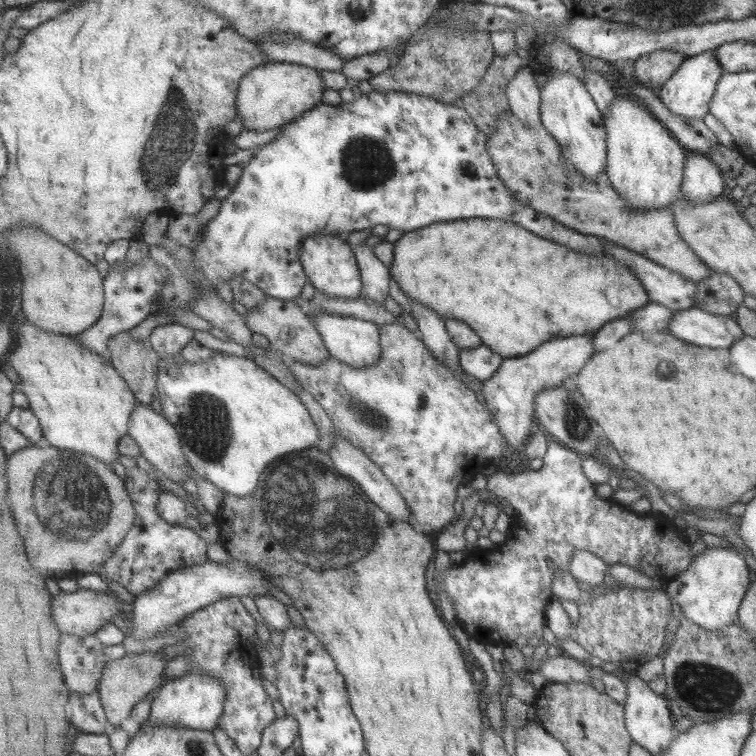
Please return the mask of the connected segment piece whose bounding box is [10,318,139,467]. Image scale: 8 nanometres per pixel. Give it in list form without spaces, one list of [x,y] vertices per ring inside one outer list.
[[[28,318],[17,328],[19,347],[11,353],[10,365],[20,378],[19,388],[30,402],[30,408],[40,417],[49,442],[62,450],[94,455],[110,467],[122,454],[122,439],[130,435],[134,411],[138,408],[137,392],[108,356],[92,351],[76,335],[56,334],[38,327]]]

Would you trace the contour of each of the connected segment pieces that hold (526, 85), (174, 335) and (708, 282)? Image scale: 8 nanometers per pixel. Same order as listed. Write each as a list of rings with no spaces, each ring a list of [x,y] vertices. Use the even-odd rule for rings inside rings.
[[[524,64],[519,72],[509,81],[506,95],[509,110],[529,128],[541,124],[541,89],[538,88],[535,70]],[[523,68],[523,69],[522,69]]]
[[[180,323],[156,327],[151,334],[151,343],[160,353],[162,364],[179,361],[184,349],[194,340],[196,330]]]
[[[710,269],[710,275],[697,283],[694,306],[715,315],[730,315],[743,304],[744,289],[726,273]]]

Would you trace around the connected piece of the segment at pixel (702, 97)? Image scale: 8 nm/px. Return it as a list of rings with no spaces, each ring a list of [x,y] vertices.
[[[714,50],[688,57],[682,62],[677,72],[661,87],[656,93],[666,104],[666,107],[675,115],[683,116],[687,120],[703,119],[709,112],[709,103],[715,94],[720,78],[724,71],[717,60],[717,54]]]

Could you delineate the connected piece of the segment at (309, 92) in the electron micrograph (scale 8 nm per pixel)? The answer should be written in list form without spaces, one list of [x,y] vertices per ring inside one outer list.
[[[270,63],[245,77],[239,93],[238,109],[245,124],[245,130],[265,132],[284,128],[306,112],[322,104],[327,90],[320,69],[293,63]]]

